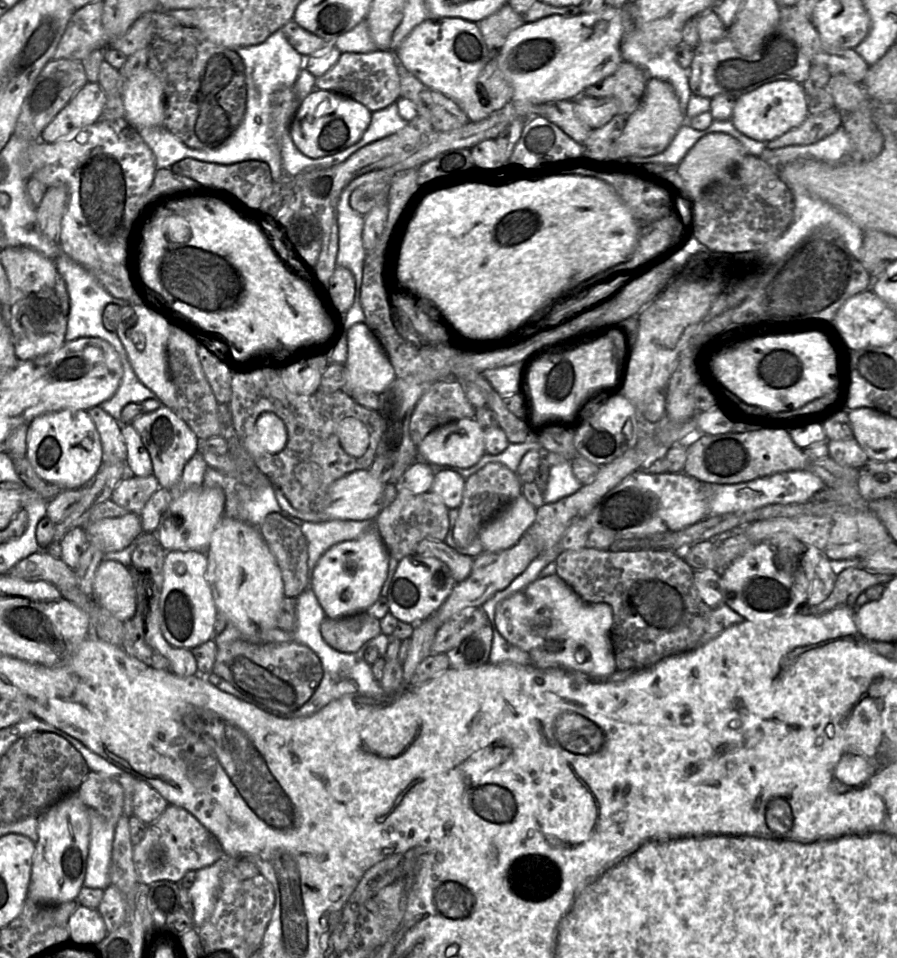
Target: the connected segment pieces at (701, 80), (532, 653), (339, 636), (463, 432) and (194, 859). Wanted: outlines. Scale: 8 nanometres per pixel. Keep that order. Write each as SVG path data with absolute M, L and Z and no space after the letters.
M779 13L779 25L775 28L774 31L772 31L769 35L766 36L766 38L763 40L763 42L762 42L761 46L758 48L758 50L751 55L744 55L744 54L740 53L736 49L733 41L731 40L731 38L728 34L723 39L718 40L716 42L699 42L699 44L694 48L694 58L693 58L692 64L689 68L689 84L690 84L692 94L697 95L697 96L706 97L706 98L711 99L712 97L714 97L716 95L723 94L723 95L729 95L729 96L734 96L735 98L738 98L748 92L751 92L751 91L757 89L758 87L760 87L766 83L770 83L770 82L773 82L776 80L781 80L781 79L792 80L797 83L803 84L809 76L811 67L812 67L812 62L811 62L810 58L804 52L801 44L797 41L793 31L790 29L786 29L780 25L780 13Z
M558 575L539 578L496 607L495 625L512 645L527 652L538 668L579 671L590 677L606 677L616 670L610 628L612 607L587 603Z
M367 611L336 619L326 617L321 623L320 631L324 641L337 651L353 653L368 644L364 660L372 665L379 657L373 640L382 633L380 620Z
M473 418L449 422L433 429L417 446L418 458L432 467L454 466L471 468L477 464L485 451L484 428Z
M169 804L147 829L142 840L133 846L133 861L140 884L159 880L178 883L190 870L198 871L224 856L217 838L186 809Z

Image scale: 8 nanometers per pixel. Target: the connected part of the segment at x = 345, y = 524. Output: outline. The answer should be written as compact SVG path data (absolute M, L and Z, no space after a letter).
M327 520L321 522L301 521L295 523L301 527L308 542L308 578L307 589L311 589L311 581L314 568L321 556L332 546L349 540L354 540L363 535L372 527L373 521L353 521L353 520Z

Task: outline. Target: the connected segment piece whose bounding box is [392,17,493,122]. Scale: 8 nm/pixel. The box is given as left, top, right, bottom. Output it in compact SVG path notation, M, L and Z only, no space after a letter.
M429 17L392 52L424 85L453 100L470 122L478 122L491 115L490 102L480 94L478 76L493 54L488 50L477 23L459 17Z

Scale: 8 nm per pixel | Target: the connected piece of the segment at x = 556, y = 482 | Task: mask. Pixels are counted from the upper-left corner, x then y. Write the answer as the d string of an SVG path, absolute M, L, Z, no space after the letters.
M565 461L549 468L549 478L546 489L542 492L545 504L574 494L583 486L573 474L572 462Z

